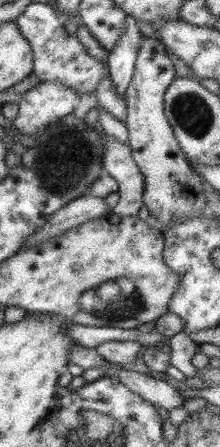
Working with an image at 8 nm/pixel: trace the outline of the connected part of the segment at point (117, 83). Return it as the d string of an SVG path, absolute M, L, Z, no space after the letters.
M127 18L121 36L115 42L117 46L109 52L109 58L107 58L111 86L119 98L125 98L125 90L133 80L135 60L141 48L141 40L143 40L143 34L139 34L139 26L135 26L133 20Z

